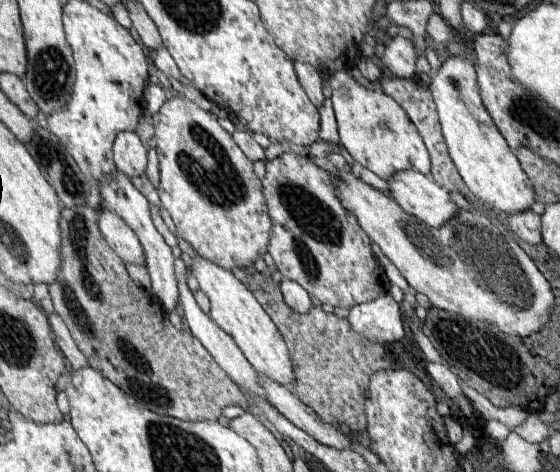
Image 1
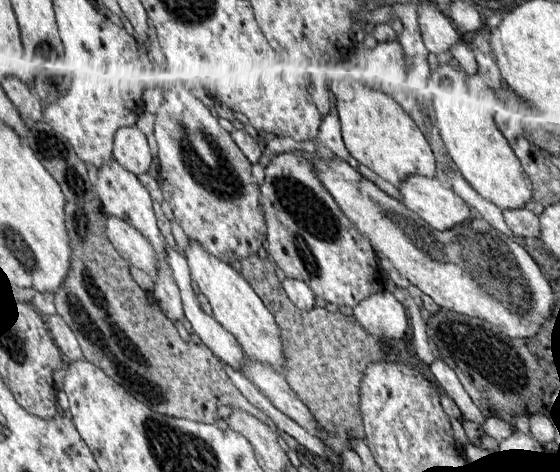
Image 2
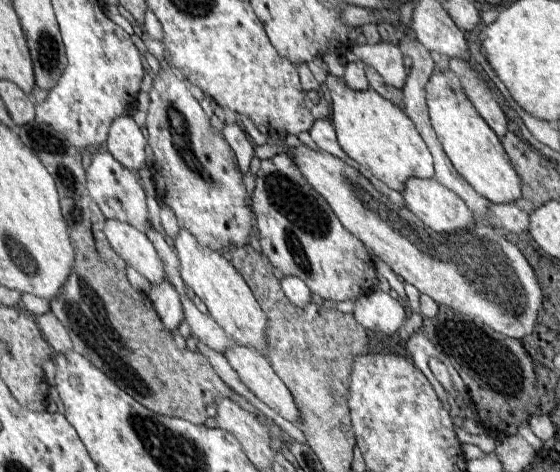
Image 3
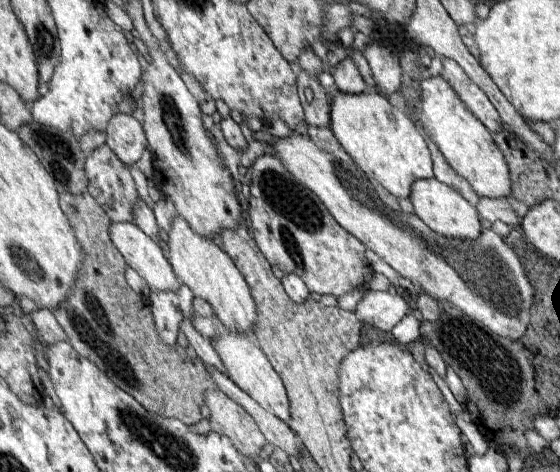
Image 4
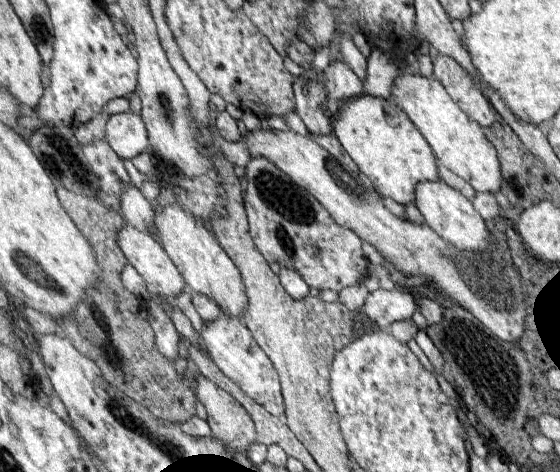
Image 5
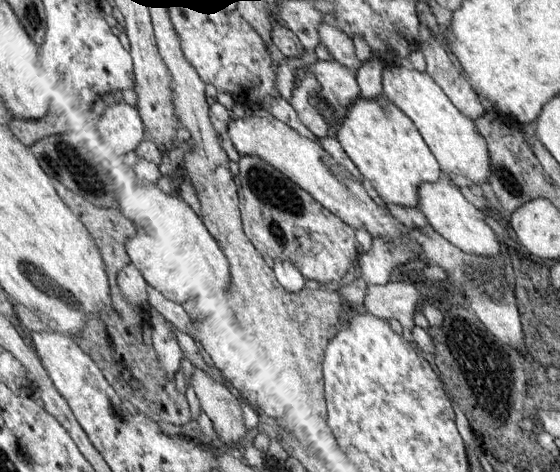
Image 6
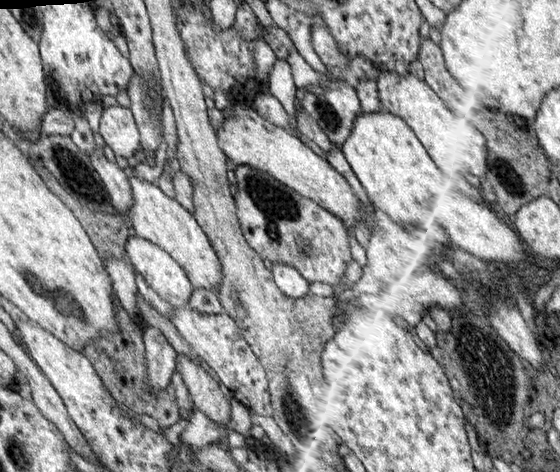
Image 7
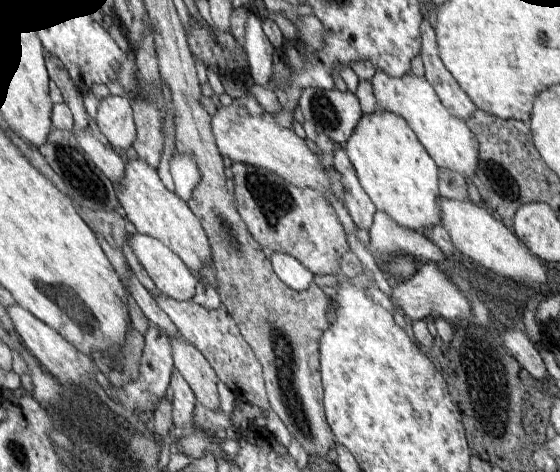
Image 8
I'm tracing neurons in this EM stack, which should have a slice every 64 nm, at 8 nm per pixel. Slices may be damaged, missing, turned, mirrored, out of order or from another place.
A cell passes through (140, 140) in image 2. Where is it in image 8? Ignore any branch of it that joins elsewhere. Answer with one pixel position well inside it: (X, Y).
(116, 119)

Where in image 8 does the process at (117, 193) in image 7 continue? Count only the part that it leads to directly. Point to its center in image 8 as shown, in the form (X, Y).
(102, 155)

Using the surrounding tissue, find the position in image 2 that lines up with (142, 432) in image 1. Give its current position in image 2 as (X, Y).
(146, 433)

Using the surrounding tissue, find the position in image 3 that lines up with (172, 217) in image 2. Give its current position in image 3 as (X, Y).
(168, 216)

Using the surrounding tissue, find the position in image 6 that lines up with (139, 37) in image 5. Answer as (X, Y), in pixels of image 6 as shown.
(136, 33)

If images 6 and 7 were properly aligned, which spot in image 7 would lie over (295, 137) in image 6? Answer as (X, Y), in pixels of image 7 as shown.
(296, 145)

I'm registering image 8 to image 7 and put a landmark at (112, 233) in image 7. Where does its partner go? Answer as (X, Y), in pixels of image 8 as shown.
(114, 229)

